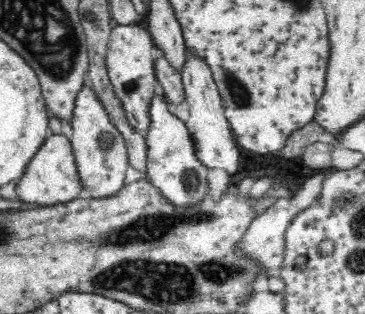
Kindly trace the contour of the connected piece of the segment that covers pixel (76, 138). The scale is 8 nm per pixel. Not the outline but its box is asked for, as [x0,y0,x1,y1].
[69,83,129,197]

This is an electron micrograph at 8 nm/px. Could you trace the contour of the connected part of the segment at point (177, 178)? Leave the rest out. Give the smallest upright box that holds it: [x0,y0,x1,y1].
[146,94,212,206]

